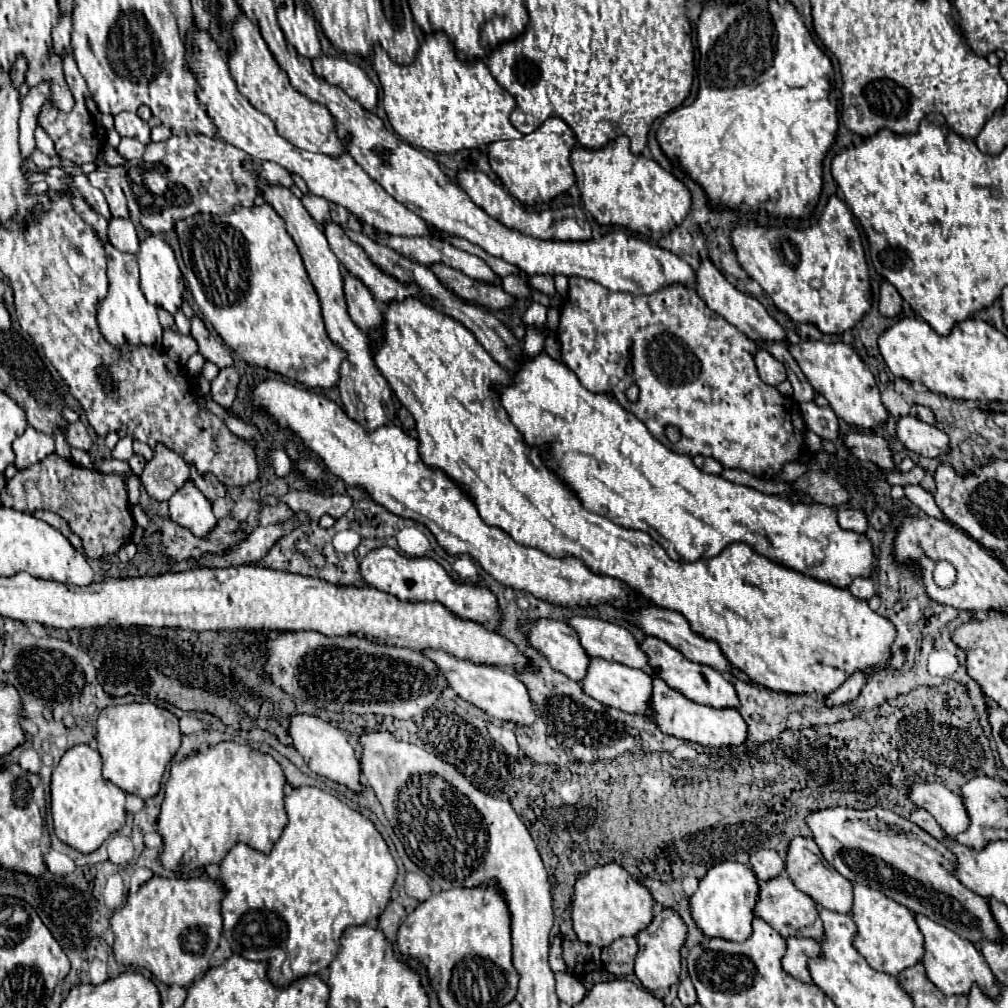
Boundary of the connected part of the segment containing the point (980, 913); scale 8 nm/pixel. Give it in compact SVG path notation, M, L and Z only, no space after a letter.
M834 806L808 812L806 824L824 860L850 882L884 892L894 902L954 930L972 944L978 944L982 938L998 940L1000 932L986 900L960 884L952 874L954 862L948 848L904 816L886 808L854 810Z

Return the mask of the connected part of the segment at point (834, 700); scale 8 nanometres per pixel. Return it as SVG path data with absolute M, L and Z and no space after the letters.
M854 672L836 692L826 696L826 704L828 706L840 706L840 704L852 702L860 694L864 682L866 682L866 674L864 672Z

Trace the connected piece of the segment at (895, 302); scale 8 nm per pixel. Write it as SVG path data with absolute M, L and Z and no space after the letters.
M882 280L882 284L880 284L880 304L878 304L878 310L882 312L882 316L890 316L890 318L898 316L900 310L902 310L902 296L886 280Z

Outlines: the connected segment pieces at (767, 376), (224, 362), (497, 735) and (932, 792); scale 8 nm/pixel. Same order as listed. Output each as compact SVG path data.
M758 350L756 352L756 368L758 368L760 378L766 384L770 384L770 386L776 386L776 384L780 384L780 382L786 380L786 368L784 368L784 364L778 362L766 350Z
M198 316L192 318L192 336L194 336L194 340L198 342L198 348L200 348L198 352L200 352L206 360L214 362L218 368L234 366L234 360L232 360L232 356L230 356L228 346L222 342L222 338L220 338L218 334L210 332L210 330L206 328L206 324L204 324Z
M488 722L486 728L488 728L488 734L494 738L494 742L502 744L508 754L520 756L520 748L518 748L518 744L516 744L516 736L514 736L514 732L512 732L510 728L504 728L504 726L498 724L498 722Z
M918 782L910 786L910 802L928 810L948 836L956 836L968 828L970 820L962 798L938 782Z

